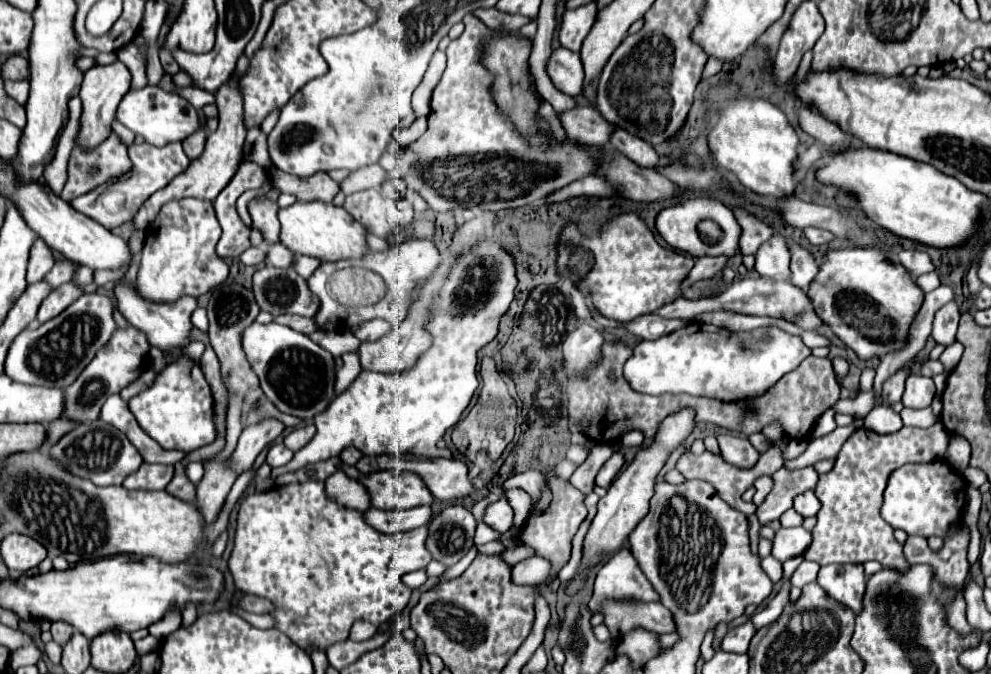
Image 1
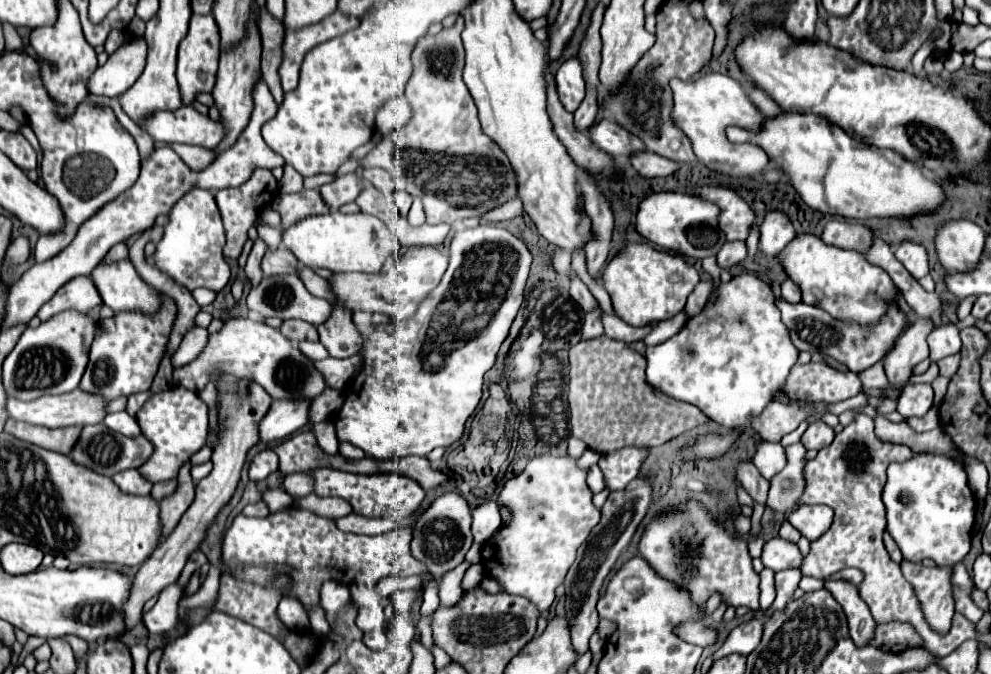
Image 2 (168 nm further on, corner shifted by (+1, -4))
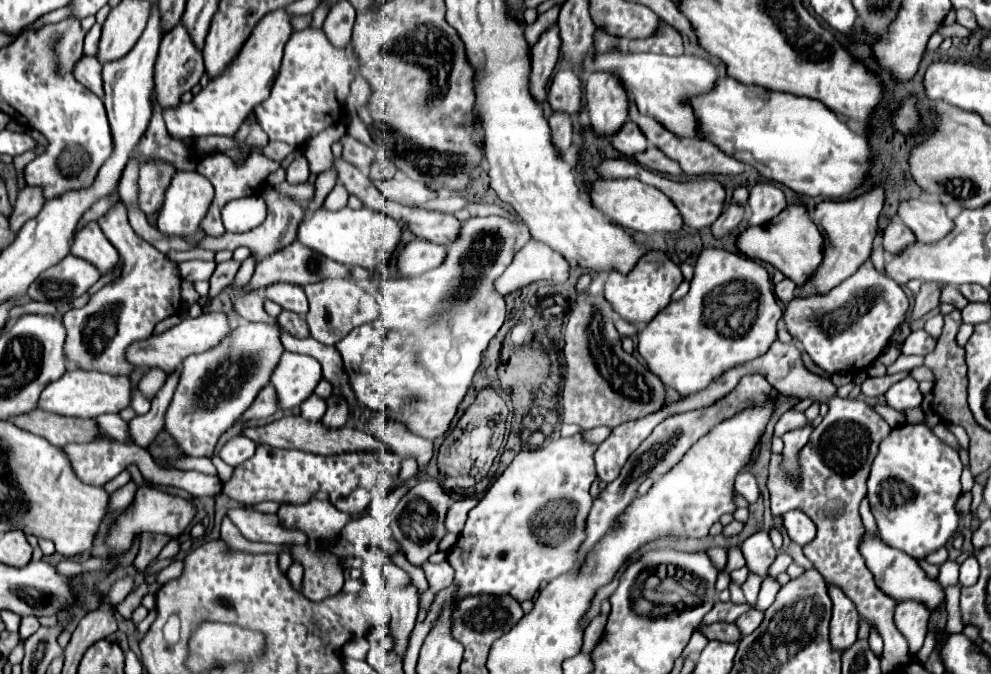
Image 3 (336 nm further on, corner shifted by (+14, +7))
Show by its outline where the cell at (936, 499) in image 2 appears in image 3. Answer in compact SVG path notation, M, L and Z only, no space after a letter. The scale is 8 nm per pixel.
M898 426L882 440L880 452L868 476L868 500L884 544L898 548L914 558L946 546L958 532L956 500L962 494L960 456L942 440L932 436L926 426Z

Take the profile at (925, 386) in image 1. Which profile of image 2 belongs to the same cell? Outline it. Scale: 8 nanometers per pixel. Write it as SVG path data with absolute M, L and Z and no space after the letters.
M927 383L919 385L907 385L897 401L897 411L909 419L909 417L923 417L933 405L933 389Z

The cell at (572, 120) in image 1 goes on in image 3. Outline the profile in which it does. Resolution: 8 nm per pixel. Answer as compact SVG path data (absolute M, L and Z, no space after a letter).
M626 120L626 124L622 124L622 128L616 130L608 138L610 138L612 146L624 156L634 156L636 152L644 152L644 148L648 146L648 142L646 142L644 134L640 132L640 128L630 120Z

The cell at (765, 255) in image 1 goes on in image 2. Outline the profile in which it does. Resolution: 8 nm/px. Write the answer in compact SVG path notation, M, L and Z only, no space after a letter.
M769 211L761 223L759 251L767 257L777 257L789 241L795 237L795 229L783 211Z

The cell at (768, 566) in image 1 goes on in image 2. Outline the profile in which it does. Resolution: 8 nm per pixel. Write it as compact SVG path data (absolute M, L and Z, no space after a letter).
M763 569L761 571L761 583L759 583L759 589L761 589L761 597L759 597L759 603L761 603L761 609L767 611L773 601L775 601L775 585L773 585L773 571L769 569Z

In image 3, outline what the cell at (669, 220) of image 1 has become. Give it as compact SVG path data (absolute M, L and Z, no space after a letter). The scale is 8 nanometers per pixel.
M636 178L626 180L596 180L590 186L590 198L598 210L602 210L614 224L634 232L680 232L684 218L676 204L658 188L642 184Z

